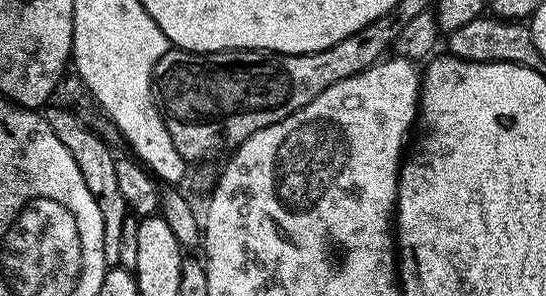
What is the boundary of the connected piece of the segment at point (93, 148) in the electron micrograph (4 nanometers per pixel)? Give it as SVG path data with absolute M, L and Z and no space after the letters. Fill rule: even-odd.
M50 108L45 112L49 126L53 126L53 134L61 138L65 150L73 154L73 162L77 162L77 170L81 170L81 178L85 178L85 186L89 186L89 194L93 194L101 210L101 222L105 230L105 262L108 266L118 265L121 230L129 219L129 209L125 198L121 198L121 186L117 182L116 153L111 153L110 146L93 129L83 125L83 120L77 113L70 112L67 108Z

